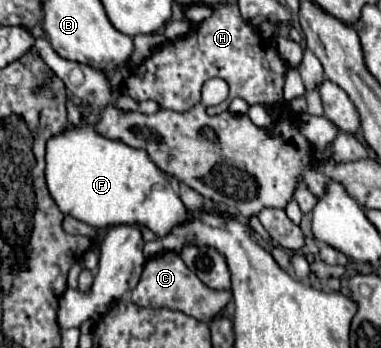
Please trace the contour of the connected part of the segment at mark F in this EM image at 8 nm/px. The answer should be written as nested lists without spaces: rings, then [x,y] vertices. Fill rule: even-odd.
[[[37,39],[35,49],[39,57],[47,63],[51,71],[59,79],[63,79],[65,87],[71,95],[81,97],[85,105],[83,125],[77,129],[69,129],[63,135],[49,139],[47,143],[47,185],[49,191],[65,215],[71,215],[79,221],[85,221],[95,227],[115,227],[115,225],[139,225],[149,227],[157,237],[167,235],[167,231],[187,219],[187,207],[171,187],[169,175],[159,169],[147,151],[131,149],[125,143],[111,141],[95,133],[93,121],[95,115],[109,103],[117,101],[117,91],[111,87],[111,81],[103,71],[93,69],[89,65],[73,63],[61,59],[47,39]],[[73,69],[81,69],[85,79],[81,85],[73,85],[69,81],[69,73]]]

